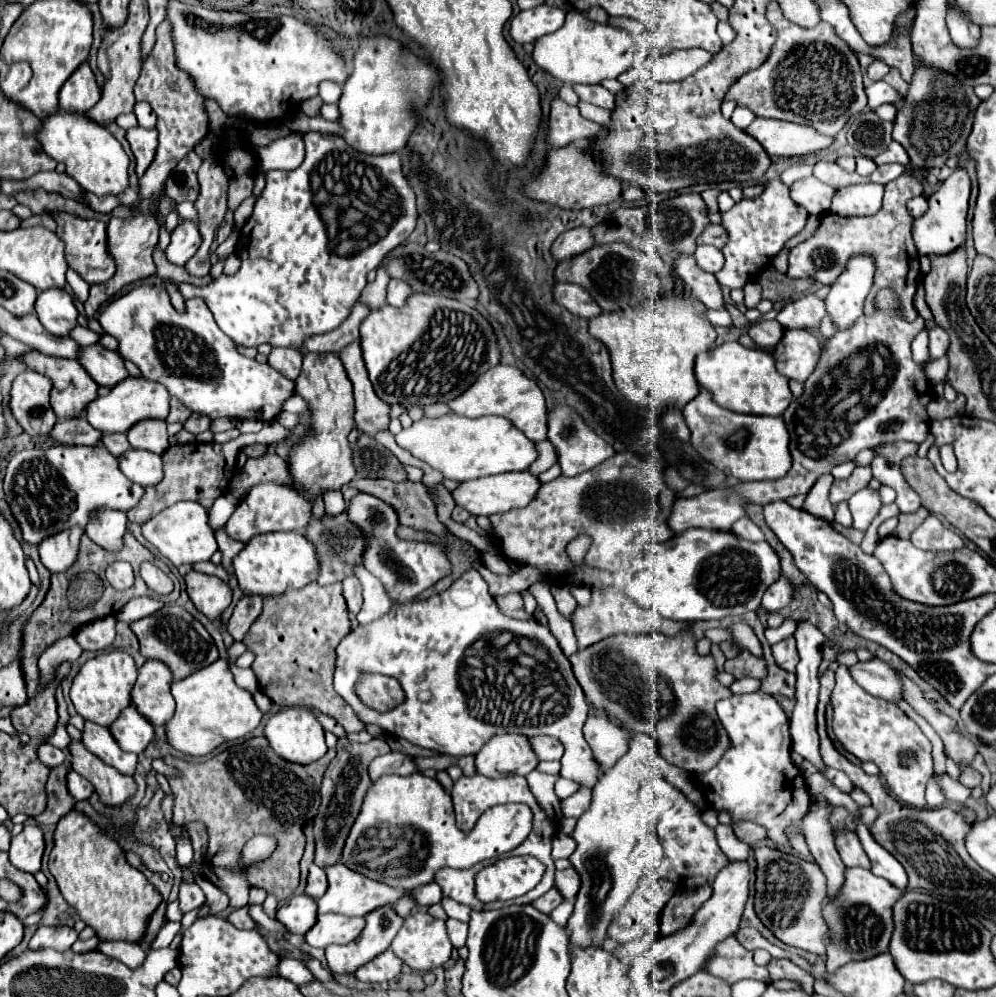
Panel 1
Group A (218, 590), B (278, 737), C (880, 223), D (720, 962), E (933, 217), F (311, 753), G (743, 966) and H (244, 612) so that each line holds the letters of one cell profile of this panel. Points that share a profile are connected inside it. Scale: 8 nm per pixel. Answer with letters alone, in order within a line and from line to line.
A
B F
C
D G
E
H

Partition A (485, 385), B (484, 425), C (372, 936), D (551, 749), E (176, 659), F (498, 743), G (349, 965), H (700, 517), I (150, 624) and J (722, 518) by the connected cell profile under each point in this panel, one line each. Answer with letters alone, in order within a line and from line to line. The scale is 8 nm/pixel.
A
B
C G
D
E I
F
H J

